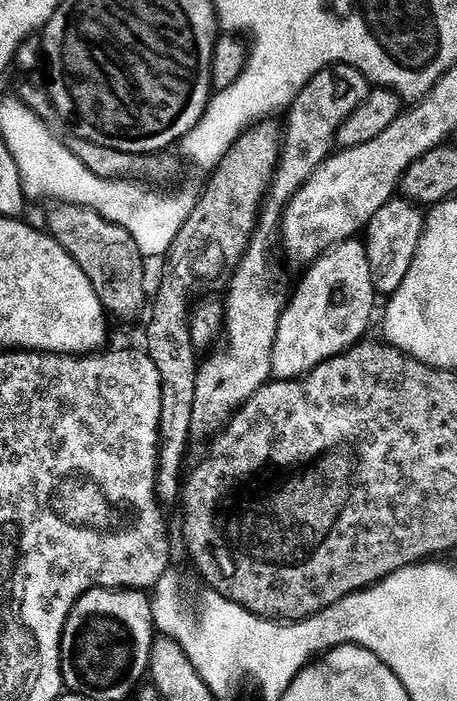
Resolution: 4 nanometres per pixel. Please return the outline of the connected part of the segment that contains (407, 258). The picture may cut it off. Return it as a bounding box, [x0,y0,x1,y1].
[366,198,426,298]

